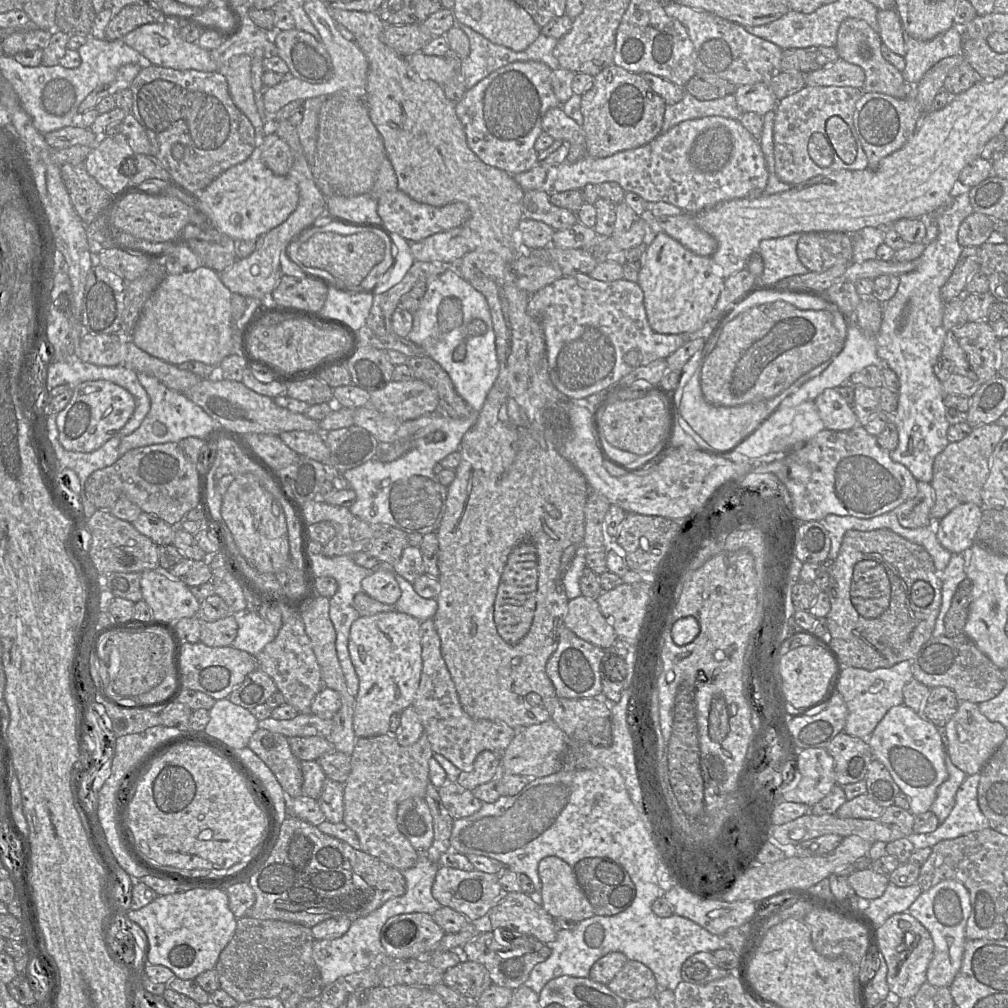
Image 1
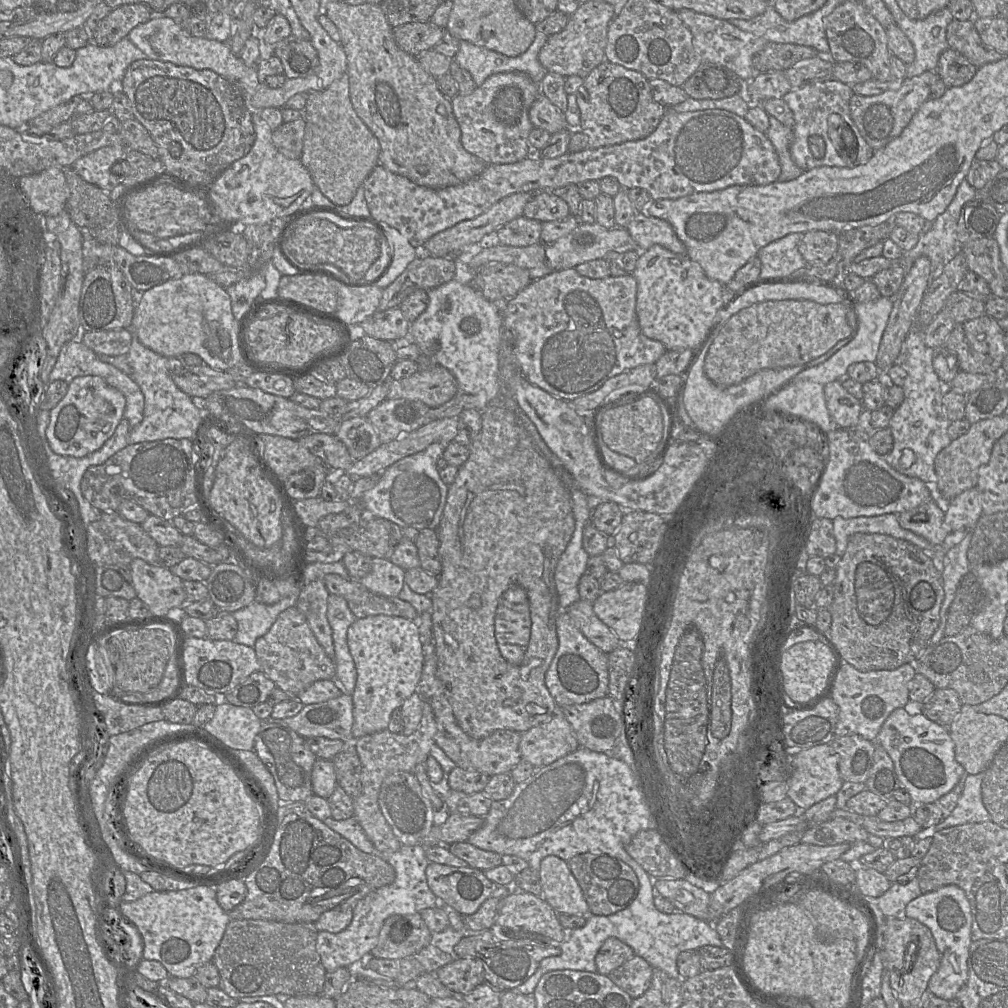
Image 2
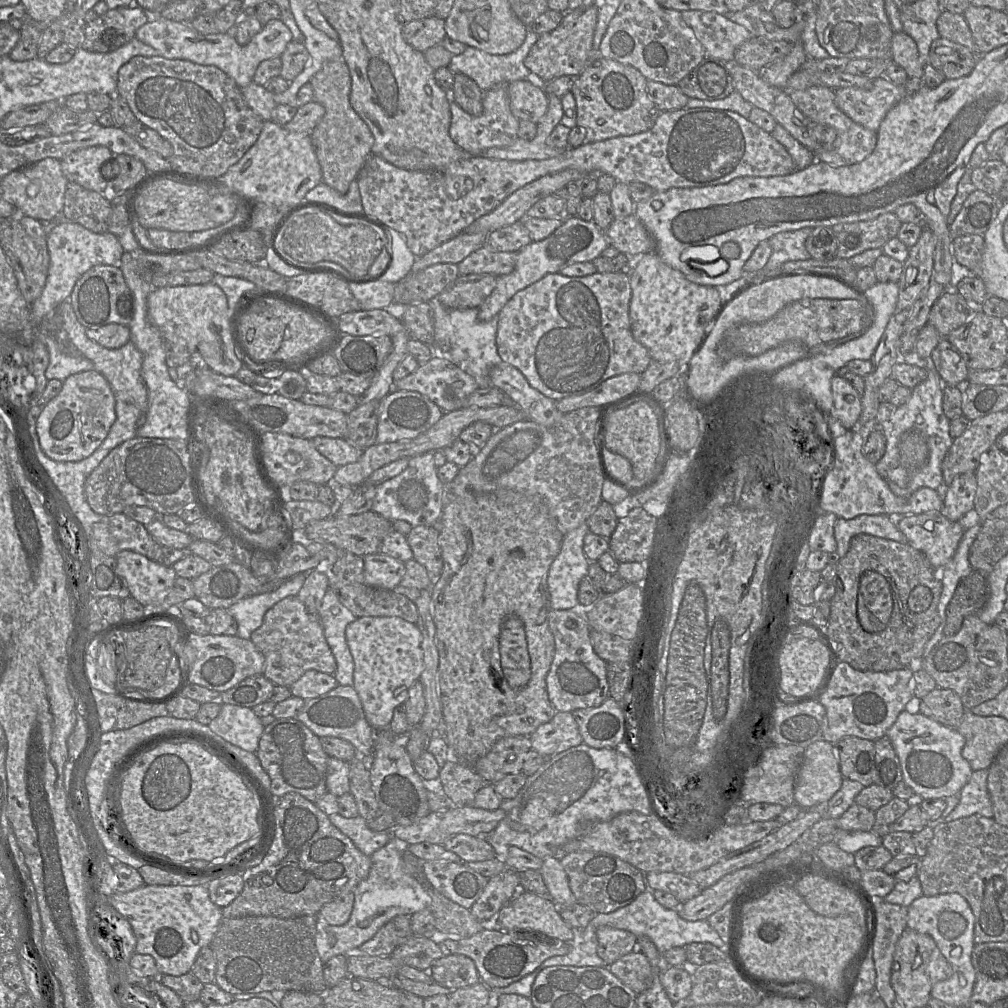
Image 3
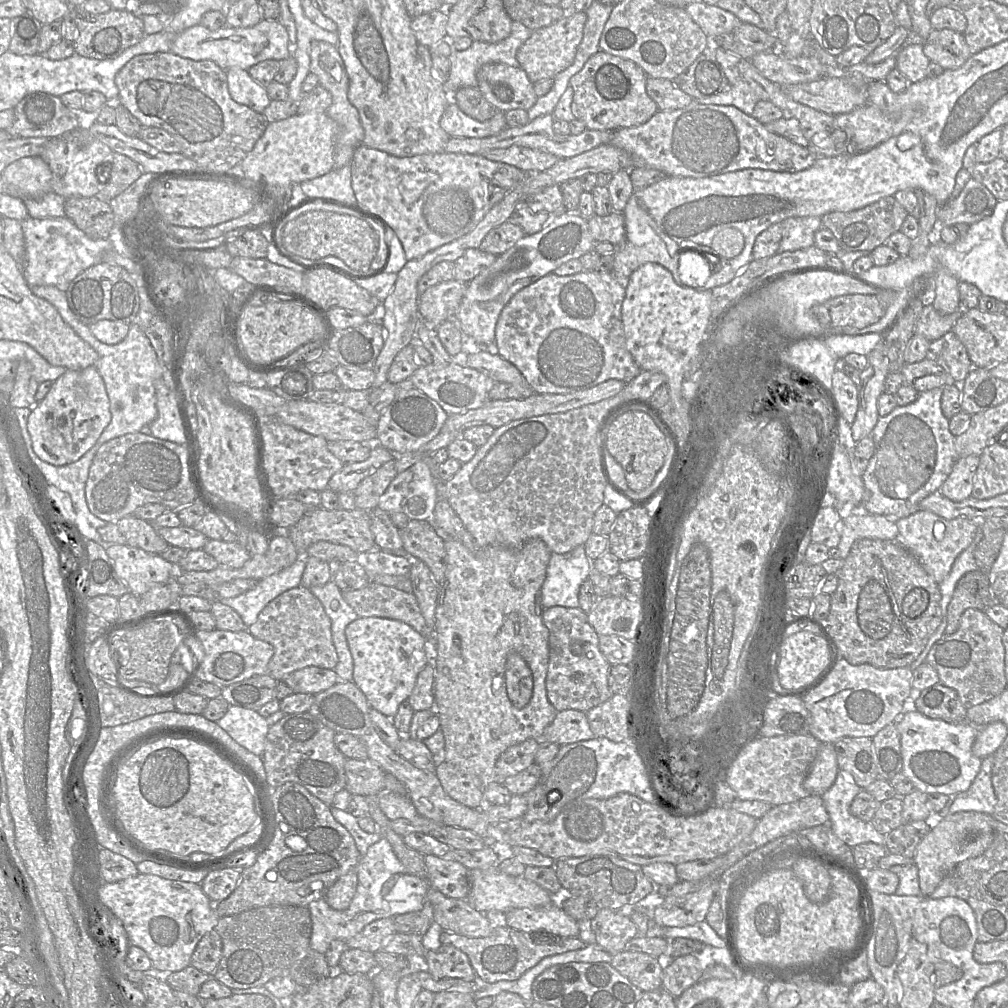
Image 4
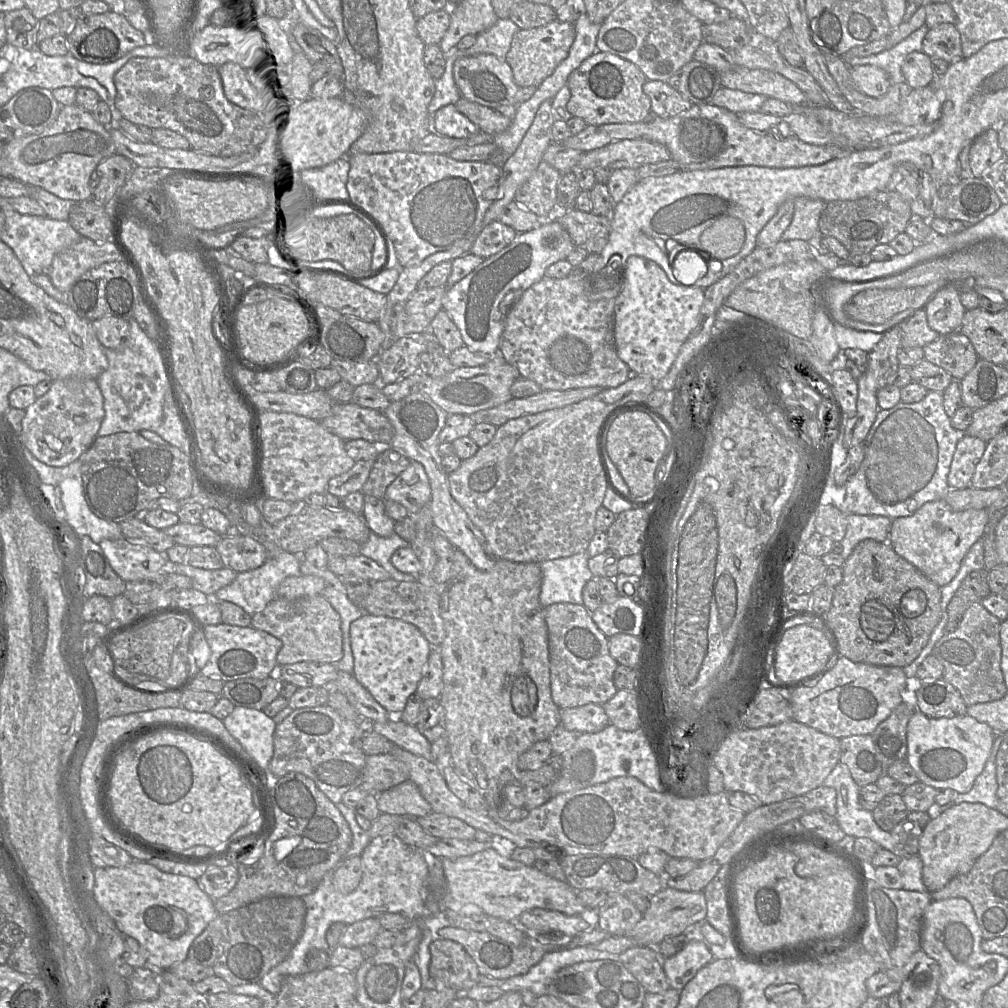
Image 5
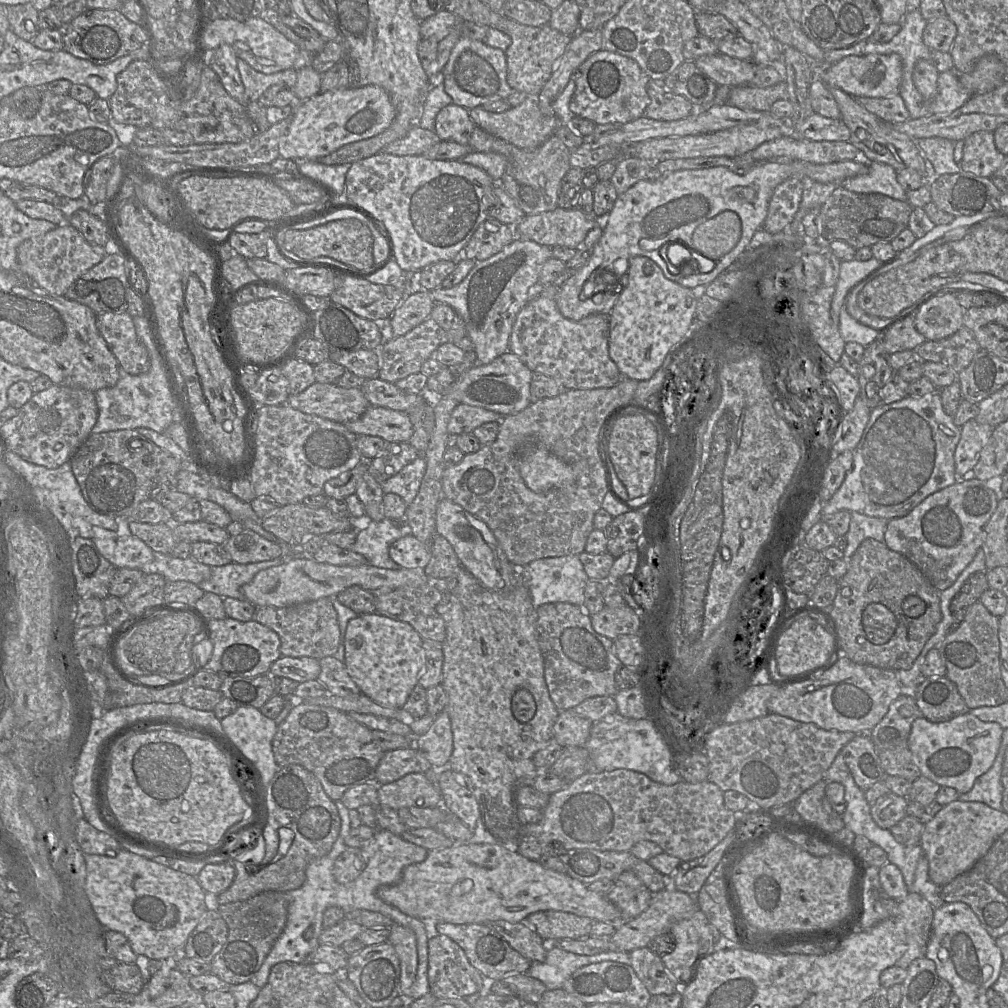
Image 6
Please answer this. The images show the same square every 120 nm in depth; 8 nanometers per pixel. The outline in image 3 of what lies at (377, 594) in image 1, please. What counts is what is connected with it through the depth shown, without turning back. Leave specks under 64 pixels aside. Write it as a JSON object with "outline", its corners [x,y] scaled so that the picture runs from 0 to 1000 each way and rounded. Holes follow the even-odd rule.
{"outline":[[[378,548],[361,553],[361,579],[391,585],[402,569],[402,559]]]}

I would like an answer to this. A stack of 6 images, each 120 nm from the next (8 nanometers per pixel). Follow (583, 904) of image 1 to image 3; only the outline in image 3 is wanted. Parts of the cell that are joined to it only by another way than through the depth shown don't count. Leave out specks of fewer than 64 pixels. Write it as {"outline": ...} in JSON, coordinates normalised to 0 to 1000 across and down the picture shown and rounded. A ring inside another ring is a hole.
{"outline":[[[541,851],[536,866],[545,883],[545,890],[553,899],[566,899],[572,895],[564,879],[563,869],[555,852]]]}

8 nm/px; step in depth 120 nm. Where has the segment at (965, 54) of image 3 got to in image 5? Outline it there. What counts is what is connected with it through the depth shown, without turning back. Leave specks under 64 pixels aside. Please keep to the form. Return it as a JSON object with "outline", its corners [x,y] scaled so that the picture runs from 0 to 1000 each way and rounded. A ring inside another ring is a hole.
{"outline":[[[935,23],[922,29],[915,51],[924,59],[935,59],[941,63],[955,59],[952,33],[943,23]]]}

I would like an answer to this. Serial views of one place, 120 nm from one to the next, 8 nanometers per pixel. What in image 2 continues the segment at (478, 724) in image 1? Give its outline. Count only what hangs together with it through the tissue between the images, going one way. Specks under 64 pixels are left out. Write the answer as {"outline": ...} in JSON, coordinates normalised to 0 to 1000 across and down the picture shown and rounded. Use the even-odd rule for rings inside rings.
{"outline":[[[431,638],[420,639],[421,661],[413,687],[419,696],[425,696],[431,706],[434,725],[432,738],[456,762],[463,765],[475,765],[489,770],[506,767],[517,755],[515,744],[517,728],[509,724],[493,724],[479,733],[465,731],[454,719],[448,701],[441,689],[439,680],[435,672],[434,650]]]}

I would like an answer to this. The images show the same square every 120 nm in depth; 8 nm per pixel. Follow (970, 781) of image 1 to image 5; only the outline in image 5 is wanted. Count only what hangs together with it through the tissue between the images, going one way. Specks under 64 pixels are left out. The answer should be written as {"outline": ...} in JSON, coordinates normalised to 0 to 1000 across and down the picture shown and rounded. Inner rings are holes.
{"outline":[[[988,728],[982,750],[975,765],[968,771],[964,783],[951,787],[945,794],[946,799],[954,796],[973,797],[981,802],[989,801],[990,777],[988,771],[988,749],[995,735],[996,728]]]}

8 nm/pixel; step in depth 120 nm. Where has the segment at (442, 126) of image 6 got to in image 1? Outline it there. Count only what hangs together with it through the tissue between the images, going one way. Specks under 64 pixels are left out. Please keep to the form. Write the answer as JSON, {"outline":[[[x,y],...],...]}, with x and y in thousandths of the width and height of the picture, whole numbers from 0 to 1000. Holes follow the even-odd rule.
{"outline":[[[509,62],[485,73],[471,85],[463,88],[459,98],[451,104],[465,147],[481,163],[494,167],[506,174],[522,171],[534,164],[534,151],[530,144],[538,133],[538,119],[542,111],[556,104],[547,84],[548,69],[539,62]]]}

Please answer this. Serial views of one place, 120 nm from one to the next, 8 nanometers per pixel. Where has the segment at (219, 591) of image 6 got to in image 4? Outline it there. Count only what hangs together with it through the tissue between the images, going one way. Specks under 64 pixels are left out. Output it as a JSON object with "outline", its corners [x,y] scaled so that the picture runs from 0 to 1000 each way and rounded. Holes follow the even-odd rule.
{"outline":[[[298,553],[286,563],[257,575],[249,585],[217,596],[232,604],[246,624],[267,597],[283,586],[299,580],[303,562],[304,554]]]}

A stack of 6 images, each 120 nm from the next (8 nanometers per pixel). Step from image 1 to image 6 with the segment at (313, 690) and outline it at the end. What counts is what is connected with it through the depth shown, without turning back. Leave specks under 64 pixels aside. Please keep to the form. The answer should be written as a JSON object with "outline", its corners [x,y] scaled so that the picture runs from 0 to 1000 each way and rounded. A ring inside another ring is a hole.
{"outline":[[[318,593],[281,603],[254,602],[251,615],[274,627],[278,633],[281,652],[309,652],[317,655],[330,651],[336,643],[337,623],[328,593]]]}

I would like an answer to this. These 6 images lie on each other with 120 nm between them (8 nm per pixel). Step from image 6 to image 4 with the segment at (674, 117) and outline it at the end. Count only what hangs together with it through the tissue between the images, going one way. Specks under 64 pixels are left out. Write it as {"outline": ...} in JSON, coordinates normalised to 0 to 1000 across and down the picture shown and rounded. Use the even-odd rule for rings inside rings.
{"outline":[[[642,77],[642,93],[652,103],[654,110],[678,108],[688,101],[688,97],[671,86],[664,78]]]}

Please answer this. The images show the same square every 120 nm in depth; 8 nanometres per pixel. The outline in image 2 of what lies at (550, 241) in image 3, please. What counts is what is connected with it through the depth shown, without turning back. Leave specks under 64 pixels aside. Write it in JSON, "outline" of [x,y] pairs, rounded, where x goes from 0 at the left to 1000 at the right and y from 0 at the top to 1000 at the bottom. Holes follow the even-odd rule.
{"outline":[[[575,221],[564,232],[542,245],[542,256],[549,269],[557,269],[599,255],[608,248],[629,246],[621,226],[600,227],[591,221]]]}

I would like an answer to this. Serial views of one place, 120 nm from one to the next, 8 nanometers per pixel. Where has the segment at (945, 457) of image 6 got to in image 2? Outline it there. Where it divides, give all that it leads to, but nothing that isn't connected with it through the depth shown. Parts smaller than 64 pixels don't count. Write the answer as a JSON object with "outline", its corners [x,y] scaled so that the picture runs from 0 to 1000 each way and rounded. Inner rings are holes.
{"outline":[[[906,320],[906,326],[902,328],[896,339],[890,360],[888,360],[893,362],[899,368],[900,374],[895,384],[897,397],[895,401],[887,407],[881,423],[886,434],[886,444],[880,452],[875,453],[888,467],[900,473],[913,475],[918,480],[930,479],[931,475],[927,466],[927,456],[931,449],[939,443],[944,438],[940,432],[940,424],[943,419],[938,410],[935,400],[938,383],[934,380],[927,368],[926,351],[927,346],[920,344],[917,340],[917,327],[907,326]],[[897,446],[904,446],[908,451],[908,457],[902,464],[895,464],[892,459]]]}

